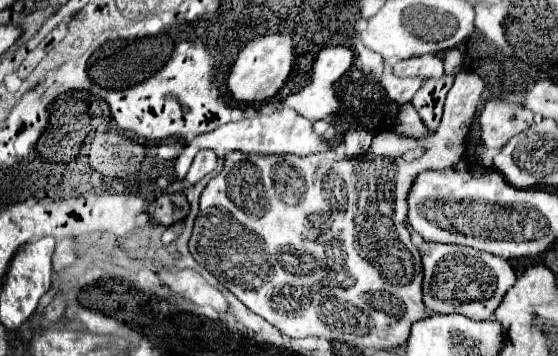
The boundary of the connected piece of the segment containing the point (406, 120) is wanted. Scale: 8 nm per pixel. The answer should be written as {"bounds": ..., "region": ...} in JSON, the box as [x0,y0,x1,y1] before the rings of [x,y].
{"bounds":[394,103,428,137],"region":[[[412,103],[402,105],[402,109],[398,113],[398,119],[396,119],[394,131],[402,133],[402,135],[408,135],[408,137],[424,137],[424,133],[428,133],[428,129],[420,121],[416,109],[412,107]]]}

